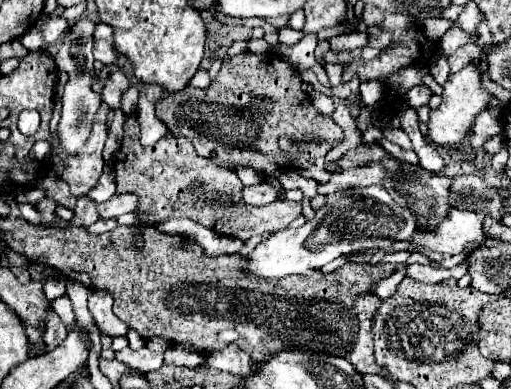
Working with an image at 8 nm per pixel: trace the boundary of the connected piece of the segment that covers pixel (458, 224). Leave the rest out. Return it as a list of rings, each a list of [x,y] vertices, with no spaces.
[[[454,208],[444,222],[440,222],[436,228],[414,234],[410,242],[430,248],[438,254],[460,254],[470,242],[486,238],[488,234],[484,232],[484,216]]]

